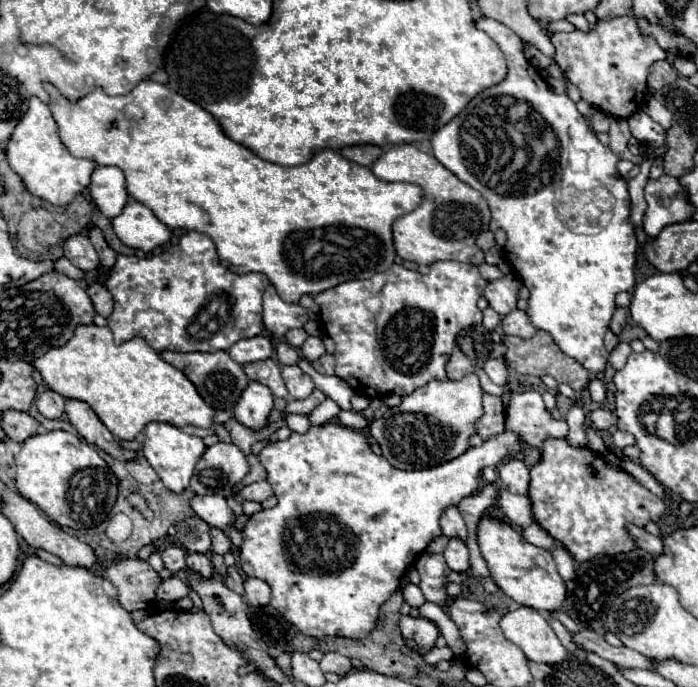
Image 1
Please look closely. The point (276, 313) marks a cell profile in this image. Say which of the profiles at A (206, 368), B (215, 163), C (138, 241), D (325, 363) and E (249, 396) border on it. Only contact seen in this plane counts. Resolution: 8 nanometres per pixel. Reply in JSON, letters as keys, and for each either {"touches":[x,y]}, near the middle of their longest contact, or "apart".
{"A":"apart","B":{"touches":[280,296]},"C":"apart","D":"apart","E":"apart"}

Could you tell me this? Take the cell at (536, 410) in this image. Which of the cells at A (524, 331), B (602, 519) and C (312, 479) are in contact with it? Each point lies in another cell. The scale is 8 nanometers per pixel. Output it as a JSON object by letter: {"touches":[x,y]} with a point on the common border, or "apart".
{"A":"apart","B":{"touches":[551,436]},"C":{"touches":[516,435]}}

